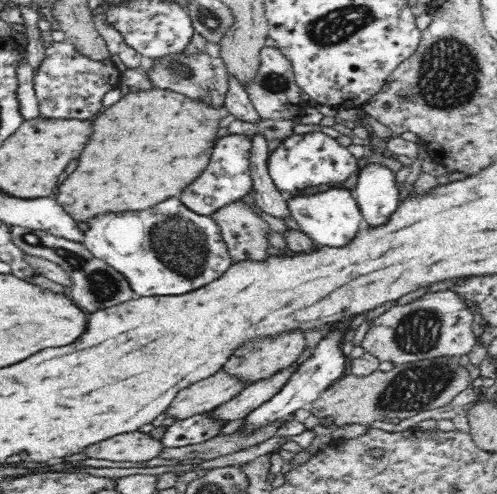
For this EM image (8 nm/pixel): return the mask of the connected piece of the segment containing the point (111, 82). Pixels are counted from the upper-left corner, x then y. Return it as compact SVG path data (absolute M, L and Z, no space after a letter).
M54 41L45 48L45 57L33 72L33 88L39 106L39 116L44 119L86 120L102 110L102 98L121 83L121 72L111 60L94 61L78 52L65 41Z

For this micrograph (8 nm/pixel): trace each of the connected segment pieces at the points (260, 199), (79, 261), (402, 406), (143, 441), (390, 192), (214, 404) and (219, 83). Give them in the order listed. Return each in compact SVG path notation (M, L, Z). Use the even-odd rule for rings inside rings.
M263 134L251 136L251 177L253 180L254 205L264 213L286 220L291 218L288 201L271 179L266 162L269 157L269 140Z
M10 226L9 231L12 241L24 254L52 261L67 272L74 283L67 294L85 313L94 313L136 298L121 272L96 258L82 243L54 236L45 230L34 230L23 226ZM28 232L32 233L28 234ZM24 239L28 244L24 242Z
M436 356L434 358L416 360L416 362L404 362L394 365L392 370L381 372L376 369L372 374L356 376L344 375L332 386L329 386L317 400L309 405L309 411L321 422L313 427L316 434L332 434L338 428L348 424L371 424L375 420L390 420L398 418L412 418L424 410L434 410L450 404L454 396L464 392L470 386L470 372L464 366L460 366L458 356Z
M134 431L98 442L83 453L90 458L112 460L112 462L146 462L158 457L165 448L161 440Z
M362 162L352 193L360 207L363 226L376 228L389 221L390 214L399 205L399 189L392 169L383 164Z
M220 368L208 378L179 390L177 398L165 414L175 420L184 420L196 414L214 411L232 398L237 398L238 394L250 384L252 382L245 382Z
M183 52L168 57L151 60L156 70L150 72L158 88L168 89L178 94L202 101L214 108L225 106L225 96L229 89L229 74L221 57L212 58L207 52L186 56Z

